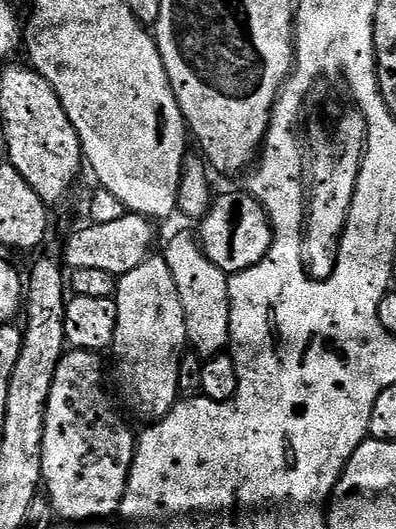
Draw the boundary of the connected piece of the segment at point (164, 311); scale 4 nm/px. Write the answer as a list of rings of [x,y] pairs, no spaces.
[[[150,255],[135,271],[120,277],[115,300],[117,327],[111,354],[117,360],[121,397],[135,416],[149,421],[145,423],[160,423],[179,400],[181,361],[189,345],[183,299],[179,299],[175,278],[164,256]]]

